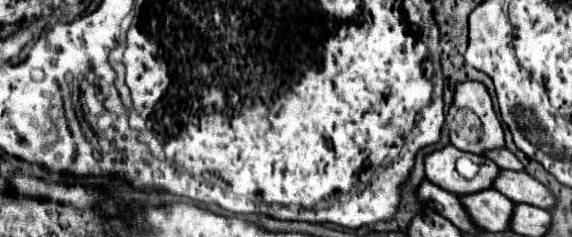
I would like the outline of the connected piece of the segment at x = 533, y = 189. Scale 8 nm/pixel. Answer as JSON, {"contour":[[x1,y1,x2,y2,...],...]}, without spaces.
{"contour":[[500,168,500,176,496,176,496,184,492,186,504,196,508,196,512,202,524,202,544,210,554,206,554,196,526,172,512,172]]}

